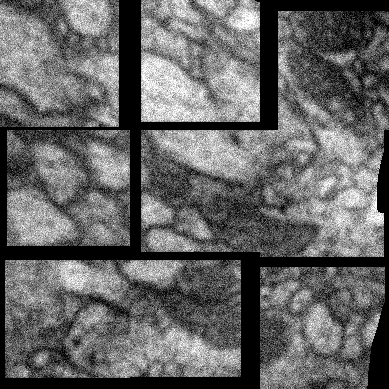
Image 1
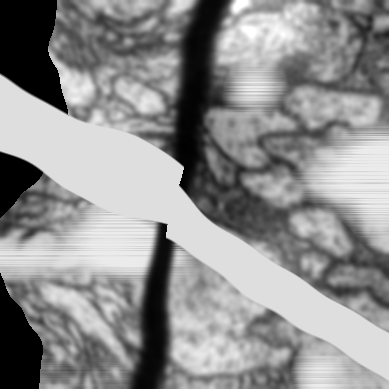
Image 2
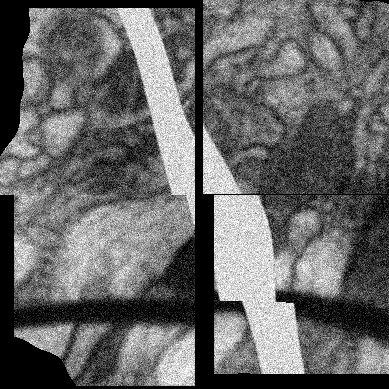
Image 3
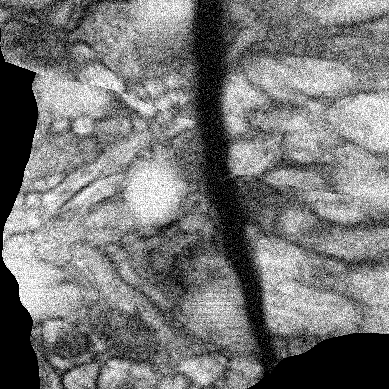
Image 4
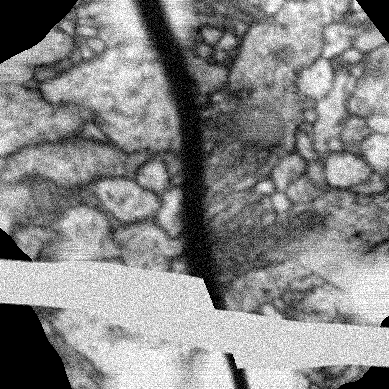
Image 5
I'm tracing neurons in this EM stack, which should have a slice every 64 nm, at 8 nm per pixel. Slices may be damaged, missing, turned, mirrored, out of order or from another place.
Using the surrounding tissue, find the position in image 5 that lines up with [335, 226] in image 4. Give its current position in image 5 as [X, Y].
[117, 174]

